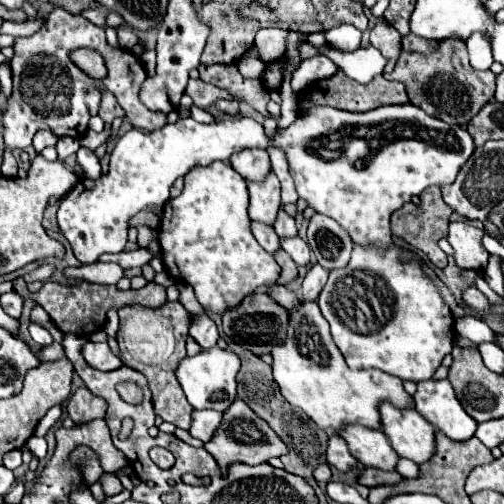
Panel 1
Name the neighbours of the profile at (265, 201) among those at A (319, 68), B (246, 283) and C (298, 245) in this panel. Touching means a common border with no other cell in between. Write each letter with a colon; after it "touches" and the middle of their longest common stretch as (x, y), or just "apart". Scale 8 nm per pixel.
A: apart
B: touches (249, 202)
C: apart

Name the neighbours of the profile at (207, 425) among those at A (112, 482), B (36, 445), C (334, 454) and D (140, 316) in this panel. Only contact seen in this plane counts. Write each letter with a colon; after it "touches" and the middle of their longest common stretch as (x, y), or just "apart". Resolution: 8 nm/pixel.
A: apart
B: apart
C: apart
D: touches (192, 419)

